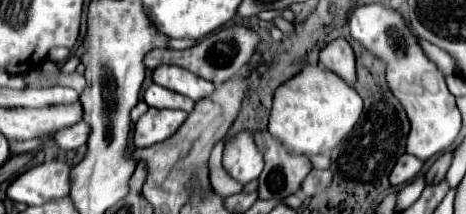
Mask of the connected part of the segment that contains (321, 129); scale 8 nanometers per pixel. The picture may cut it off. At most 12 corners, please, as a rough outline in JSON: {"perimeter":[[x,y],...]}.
{"perimeter":[[318,66],[280,84],[268,130],[292,154],[328,154],[362,98]]}

